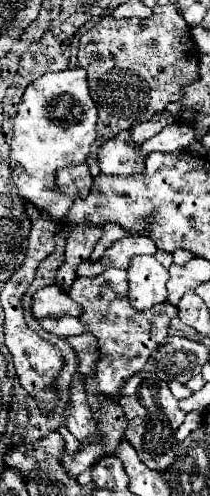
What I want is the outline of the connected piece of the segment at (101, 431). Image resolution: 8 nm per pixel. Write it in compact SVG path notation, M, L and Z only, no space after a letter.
M107 269L97 277L77 277L75 283L69 289L69 297L81 307L79 321L83 321L83 327L87 327L89 333L97 337L97 365L95 365L95 381L99 385L99 407L95 411L97 419L97 435L91 439L91 443L81 445L77 453L63 451L61 465L63 469L77 479L83 471L91 469L93 463L105 455L117 449L117 445L123 439L123 427L127 427L127 419L123 419L123 407L119 407L119 395L123 389L123 383L143 369L149 355L165 341L169 331L169 321L177 315L177 309L169 303L161 303L151 307L149 311L135 311L127 303L127 273L123 269Z

